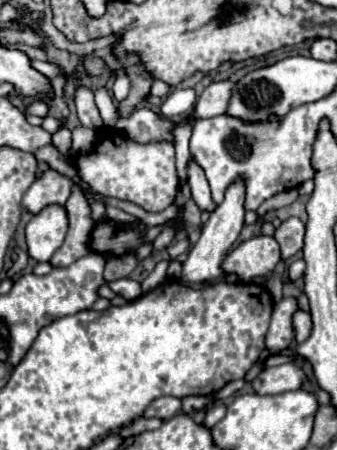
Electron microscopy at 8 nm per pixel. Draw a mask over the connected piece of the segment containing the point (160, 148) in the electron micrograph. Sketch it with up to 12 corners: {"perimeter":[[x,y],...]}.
{"perimeter":[[100,132],[78,156],[80,180],[148,212],[174,204],[170,142]]}

